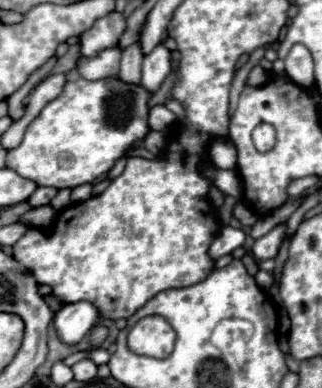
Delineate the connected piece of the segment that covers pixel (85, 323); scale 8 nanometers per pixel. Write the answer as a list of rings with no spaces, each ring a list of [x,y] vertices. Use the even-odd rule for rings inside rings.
[[[75,302],[75,304],[65,304],[59,312],[55,312],[55,330],[57,338],[67,344],[75,346],[83,340],[83,336],[97,324],[99,312],[93,304],[89,302]]]

